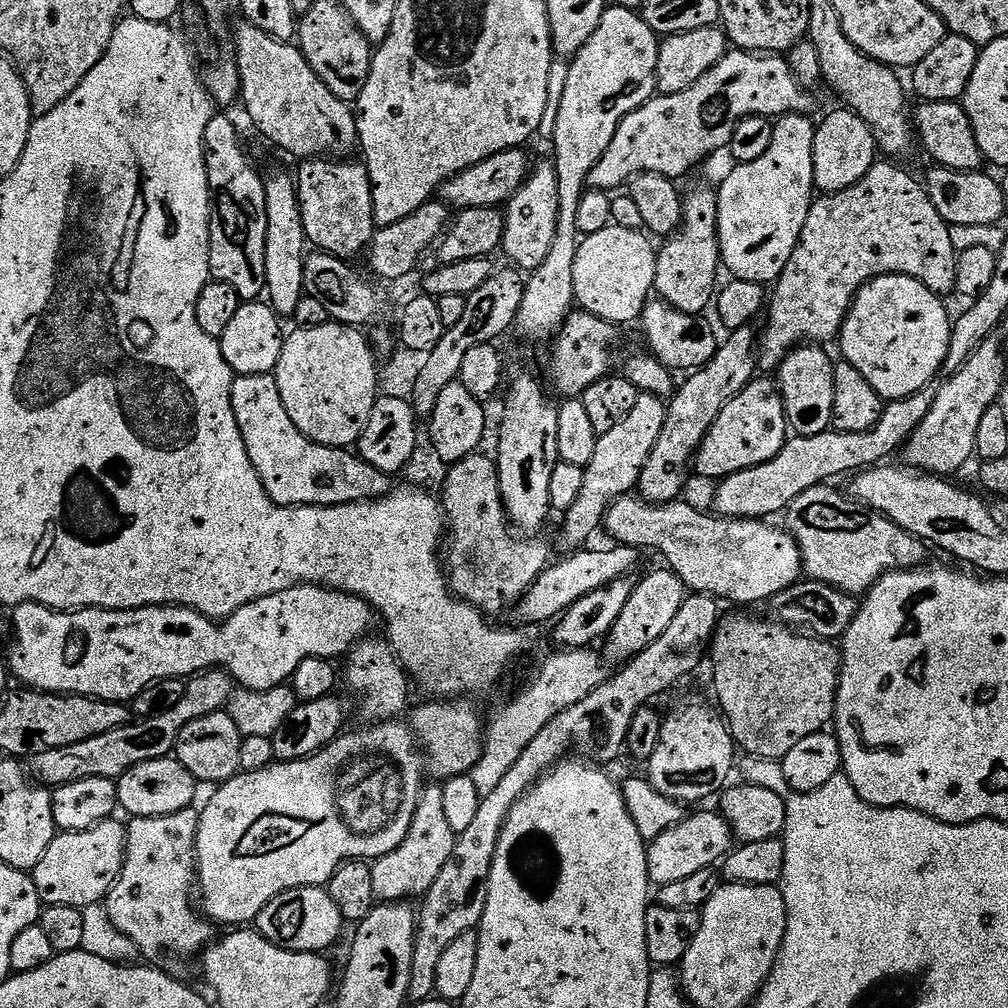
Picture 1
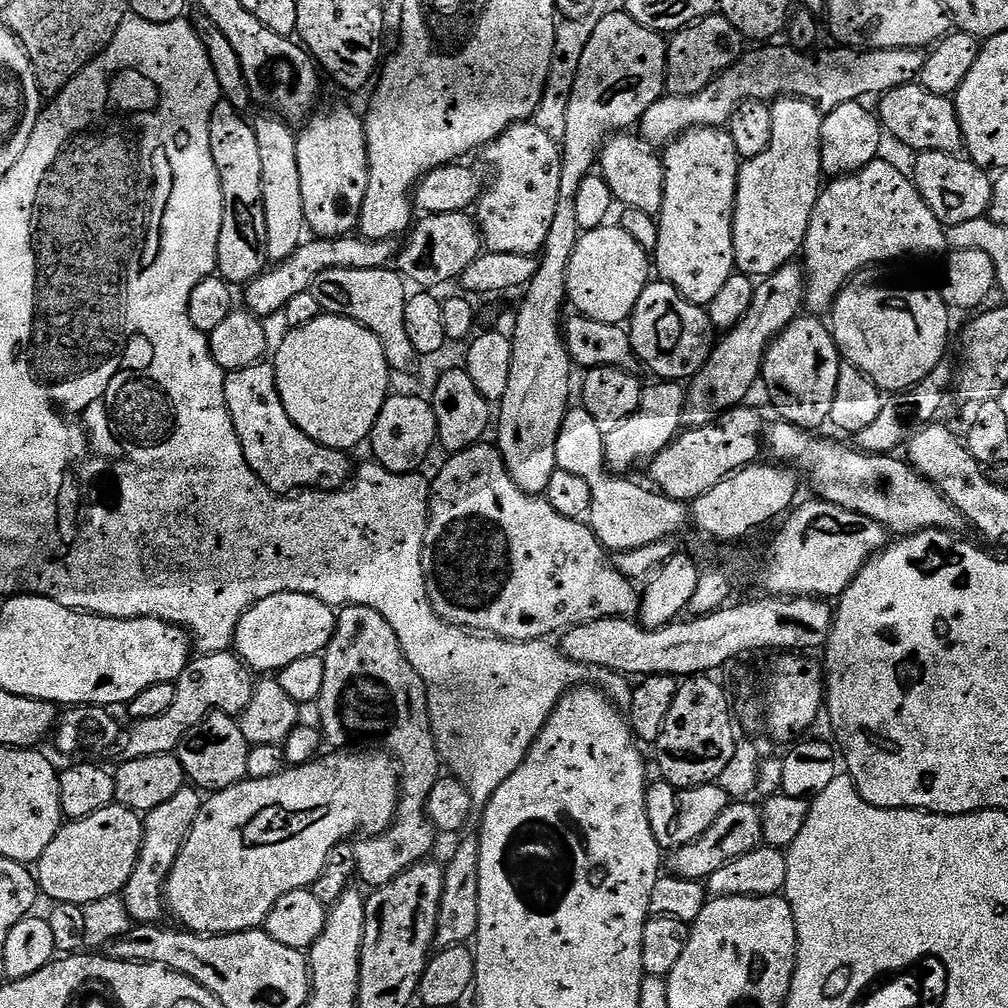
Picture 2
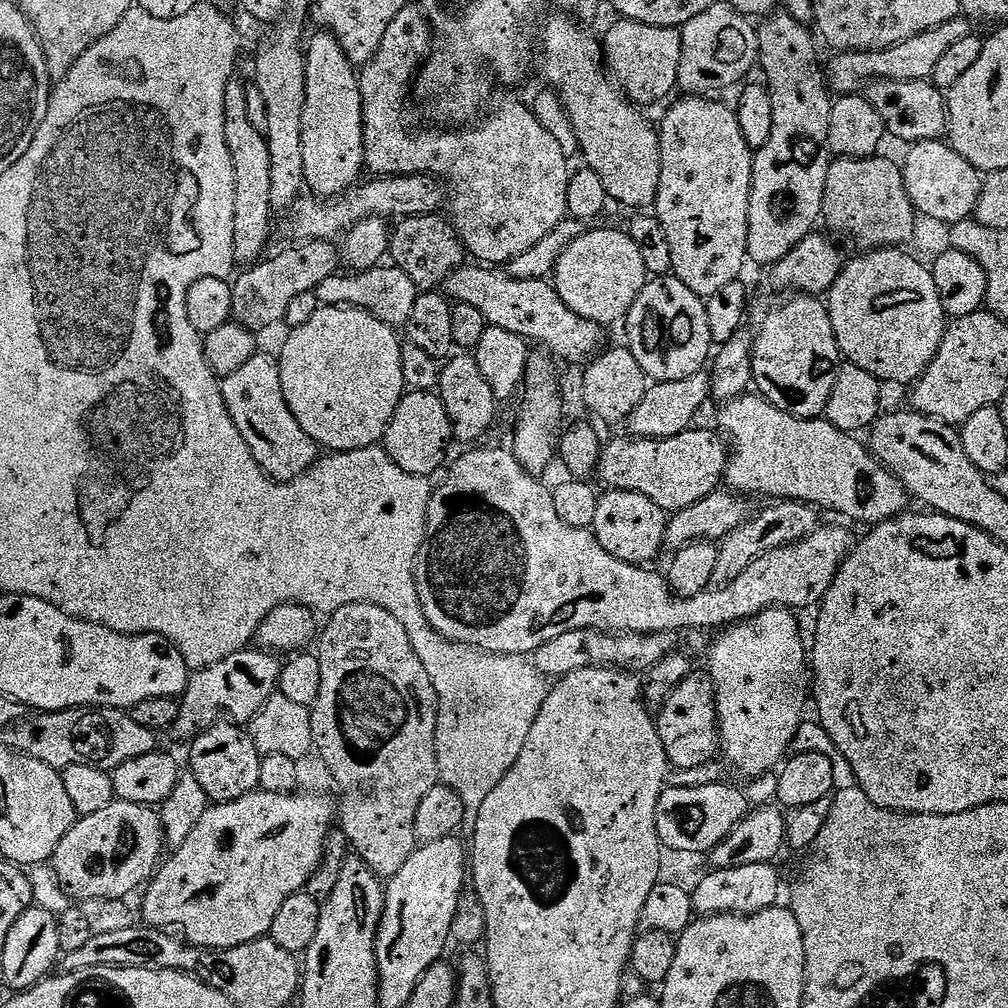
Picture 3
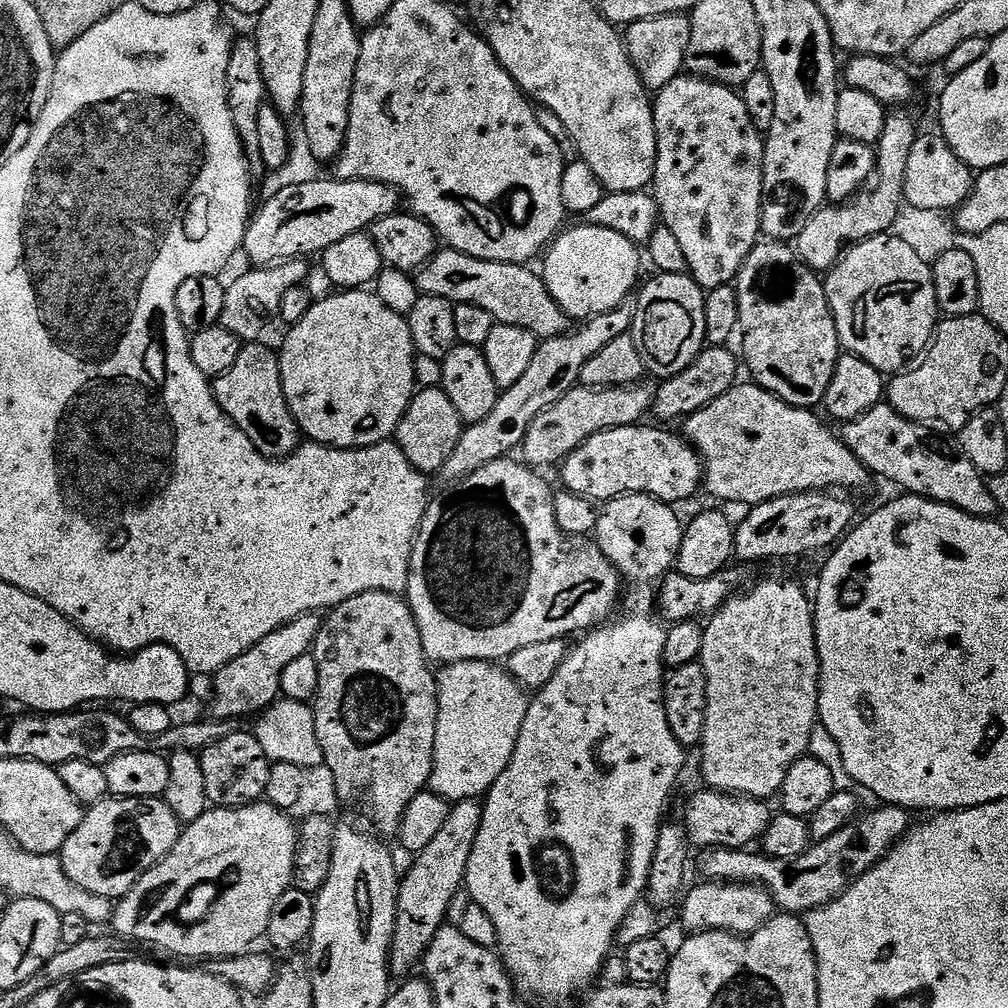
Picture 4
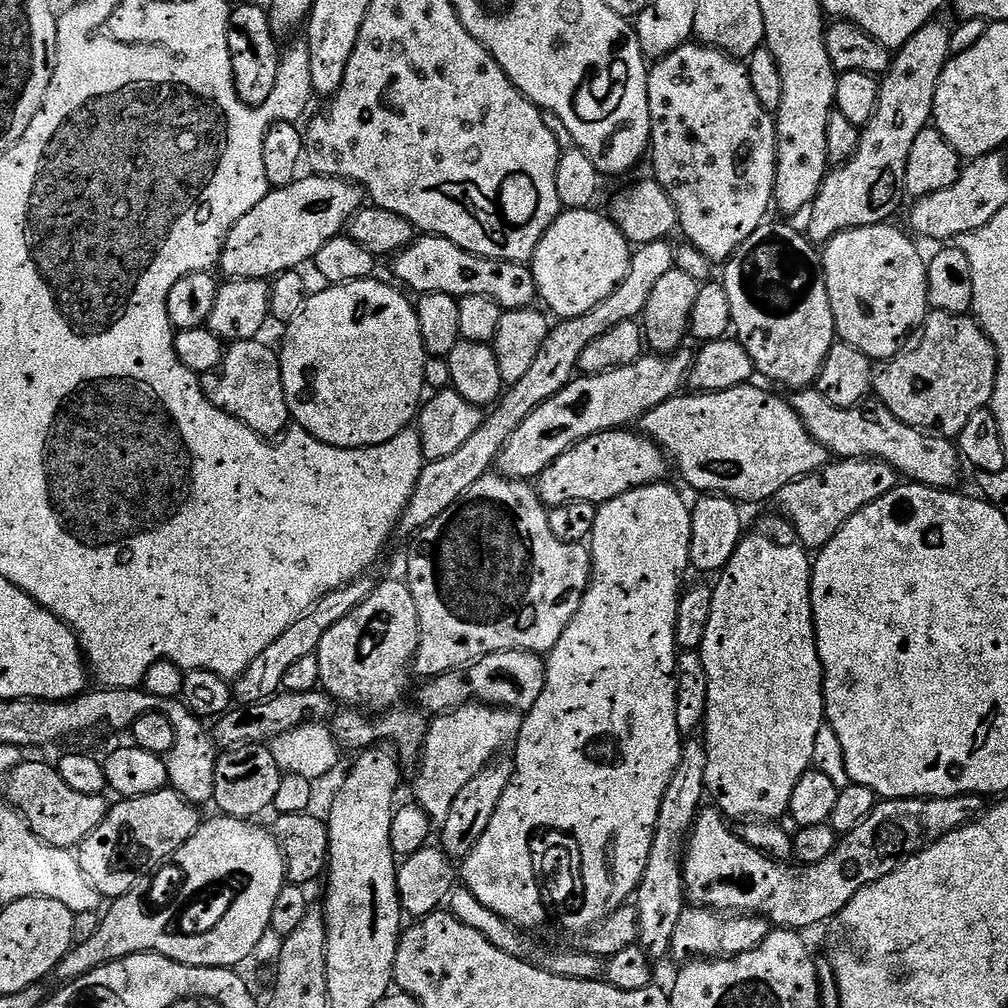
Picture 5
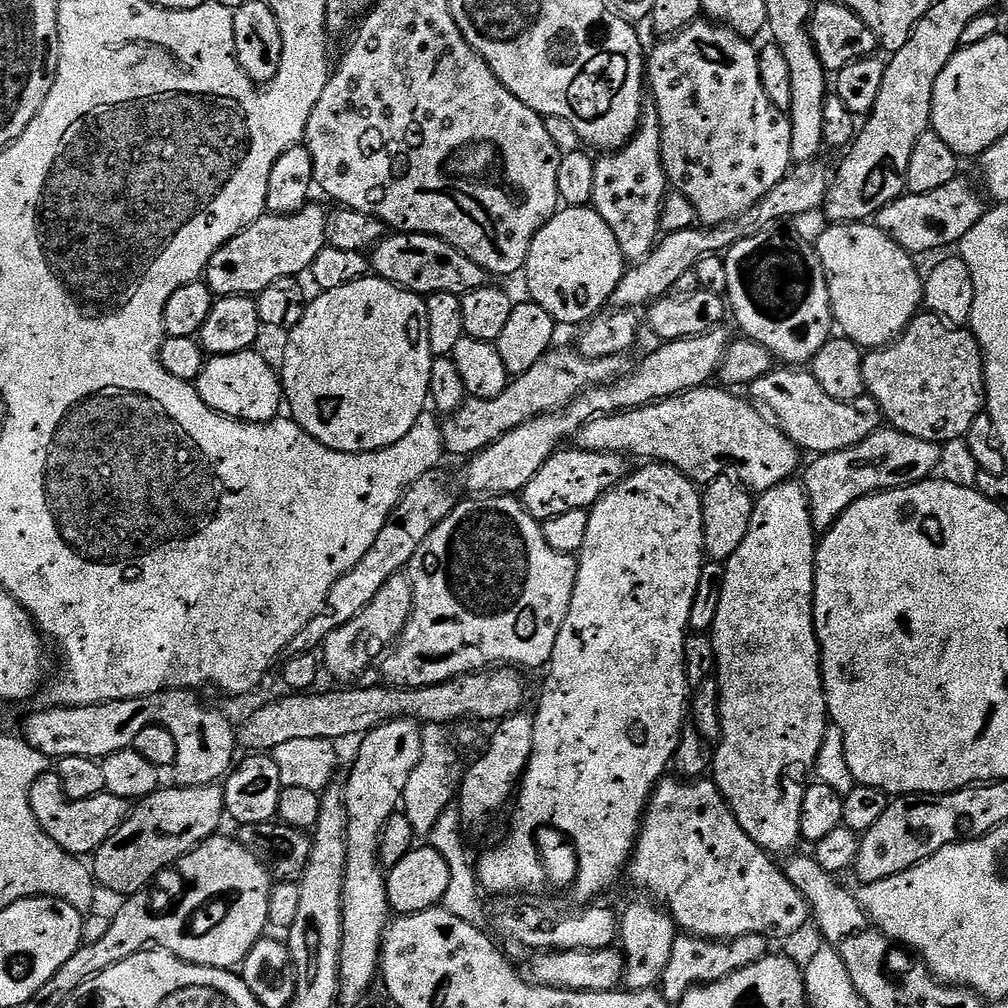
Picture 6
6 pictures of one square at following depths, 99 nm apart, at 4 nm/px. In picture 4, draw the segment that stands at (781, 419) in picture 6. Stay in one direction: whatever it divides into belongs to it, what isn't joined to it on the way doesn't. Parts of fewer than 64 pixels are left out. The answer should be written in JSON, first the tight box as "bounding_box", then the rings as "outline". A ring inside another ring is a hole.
{"bounding_box":[842,402,998,518],"outline":[[[881,402],[875,404],[869,412],[862,414],[856,420],[847,421],[843,425],[842,439],[844,445],[864,463],[873,477],[885,476],[893,480],[905,493],[913,496],[925,496],[927,500],[936,500],[939,504],[948,504],[951,508],[962,510],[971,516],[992,518],[997,515],[998,509],[994,498],[988,492],[985,477],[963,455],[951,452],[936,436],[931,436],[927,427],[899,416],[892,409],[891,404]]]}

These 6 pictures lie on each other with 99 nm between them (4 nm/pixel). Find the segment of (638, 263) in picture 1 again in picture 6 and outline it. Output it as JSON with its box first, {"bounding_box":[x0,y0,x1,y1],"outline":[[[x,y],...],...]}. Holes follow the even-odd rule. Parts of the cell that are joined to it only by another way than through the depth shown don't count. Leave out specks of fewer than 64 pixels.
{"bounding_box":[522,206,626,326],"outline":[[[591,206],[561,207],[556,215],[547,220],[538,230],[528,251],[528,262],[522,269],[523,275],[528,275],[528,292],[532,295],[529,296],[531,303],[542,306],[542,310],[546,310],[546,314],[553,316],[557,325],[560,326],[564,324],[587,325],[603,309],[600,307],[611,301],[614,290],[625,271],[626,261],[618,246],[618,238],[614,238],[614,230],[606,226],[606,222]]]}

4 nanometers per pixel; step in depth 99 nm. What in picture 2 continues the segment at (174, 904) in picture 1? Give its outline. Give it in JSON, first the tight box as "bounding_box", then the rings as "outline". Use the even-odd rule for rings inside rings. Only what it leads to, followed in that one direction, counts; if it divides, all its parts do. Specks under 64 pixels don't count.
{"bounding_box":[122,786,201,924],"outline":[[[185,786],[178,790],[178,794],[174,794],[174,798],[170,798],[170,802],[154,806],[154,810],[143,817],[142,850],[134,866],[134,874],[122,893],[126,910],[136,924],[154,924],[163,921],[163,916],[166,916],[164,888],[168,885],[168,875],[194,826],[194,818],[198,818],[201,803],[201,793],[195,787]]]}

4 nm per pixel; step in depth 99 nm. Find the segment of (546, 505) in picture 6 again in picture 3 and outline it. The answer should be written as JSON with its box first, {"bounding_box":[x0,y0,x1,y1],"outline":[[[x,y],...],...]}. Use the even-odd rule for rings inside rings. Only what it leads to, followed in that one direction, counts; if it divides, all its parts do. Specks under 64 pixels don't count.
{"bounding_box":[600,430,729,513],"outline":[[[689,430],[665,440],[627,438],[612,440],[600,449],[600,480],[608,490],[637,492],[663,508],[665,513],[681,512],[721,487],[728,471],[729,449],[715,431]]]}

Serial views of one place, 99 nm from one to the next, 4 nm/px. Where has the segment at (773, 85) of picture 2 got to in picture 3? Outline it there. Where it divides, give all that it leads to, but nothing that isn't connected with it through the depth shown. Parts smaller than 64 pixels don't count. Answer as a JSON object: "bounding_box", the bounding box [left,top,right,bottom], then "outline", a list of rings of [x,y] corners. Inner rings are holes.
{"bounding_box":[826,18,969,94],"outline":[[[957,18],[942,26],[934,26],[934,30],[926,30],[922,34],[914,34],[914,38],[906,38],[906,42],[895,44],[889,48],[879,48],[873,52],[842,52],[833,55],[832,65],[827,65],[826,80],[831,91],[836,94],[856,94],[873,80],[896,80],[914,82],[915,80],[931,81],[934,66],[958,38],[969,35],[969,21]]]}

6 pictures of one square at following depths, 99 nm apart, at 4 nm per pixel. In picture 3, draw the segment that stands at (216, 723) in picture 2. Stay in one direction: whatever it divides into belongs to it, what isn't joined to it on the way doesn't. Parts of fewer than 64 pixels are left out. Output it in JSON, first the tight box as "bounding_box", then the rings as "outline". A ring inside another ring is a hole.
{"bounding_box":[188,722,262,804],"outline":[[[221,722],[210,726],[210,730],[191,741],[189,748],[192,748],[188,752],[188,764],[192,767],[189,768],[190,774],[198,786],[206,790],[209,801],[225,804],[259,789],[262,753],[241,725]]]}

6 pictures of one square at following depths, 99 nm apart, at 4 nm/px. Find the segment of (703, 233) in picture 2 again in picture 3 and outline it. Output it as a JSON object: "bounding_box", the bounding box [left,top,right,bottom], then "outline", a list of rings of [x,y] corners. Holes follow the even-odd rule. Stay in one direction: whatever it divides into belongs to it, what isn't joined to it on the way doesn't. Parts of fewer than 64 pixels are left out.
{"bounding_box":[654,95,754,298],"outline":[[[685,95],[664,116],[664,121],[658,124],[660,134],[660,181],[658,194],[654,205],[654,215],[659,220],[662,230],[666,230],[666,242],[670,242],[670,258],[672,259],[672,272],[683,284],[690,286],[694,294],[707,298],[722,290],[729,282],[741,279],[744,264],[748,260],[748,215],[750,214],[750,194],[752,193],[752,157],[754,149],[742,138],[742,129],[738,126],[738,118],[731,107],[719,104],[719,99],[702,96]]]}

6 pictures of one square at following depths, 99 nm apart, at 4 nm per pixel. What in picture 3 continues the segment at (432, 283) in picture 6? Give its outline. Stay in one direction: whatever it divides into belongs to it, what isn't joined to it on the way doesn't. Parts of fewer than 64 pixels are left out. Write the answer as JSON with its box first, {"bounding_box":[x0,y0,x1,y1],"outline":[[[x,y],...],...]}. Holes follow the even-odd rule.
{"bounding_box":[442,262,605,365],"outline":[[[468,262],[445,278],[442,292],[449,301],[476,307],[488,319],[491,327],[510,330],[533,345],[541,344],[542,347],[549,348],[544,350],[553,357],[556,355],[568,364],[587,365],[605,347],[605,325],[590,322],[590,318],[582,318],[582,314],[574,314],[574,310],[562,302],[548,280],[515,280],[495,267]]]}

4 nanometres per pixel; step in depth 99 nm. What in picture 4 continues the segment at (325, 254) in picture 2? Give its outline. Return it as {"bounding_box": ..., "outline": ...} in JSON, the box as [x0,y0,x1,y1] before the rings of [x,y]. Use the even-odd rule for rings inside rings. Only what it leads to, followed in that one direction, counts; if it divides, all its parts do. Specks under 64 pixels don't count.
{"bounding_box":[220,258,309,342],"outline":[[[304,258],[286,260],[282,264],[256,266],[251,269],[253,272],[242,273],[232,285],[227,285],[220,324],[242,342],[259,341],[263,337],[260,335],[267,330],[268,323],[279,317],[282,297],[285,296],[286,290],[307,281],[308,264],[309,261]]]}

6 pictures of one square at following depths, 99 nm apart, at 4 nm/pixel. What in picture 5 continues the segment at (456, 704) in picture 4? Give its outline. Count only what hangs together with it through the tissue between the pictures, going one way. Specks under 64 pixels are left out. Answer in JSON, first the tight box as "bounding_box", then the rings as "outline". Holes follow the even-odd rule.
{"bounding_box":[414,704,521,826],"outline":[[[463,704],[453,712],[437,716],[429,723],[428,733],[420,756],[420,772],[414,782],[414,800],[431,818],[433,825],[443,826],[450,814],[450,806],[454,806],[454,798],[470,783],[470,778],[478,774],[487,764],[492,763],[497,756],[505,751],[504,747],[511,745],[520,737],[521,713],[510,708],[493,708],[491,704]]]}

